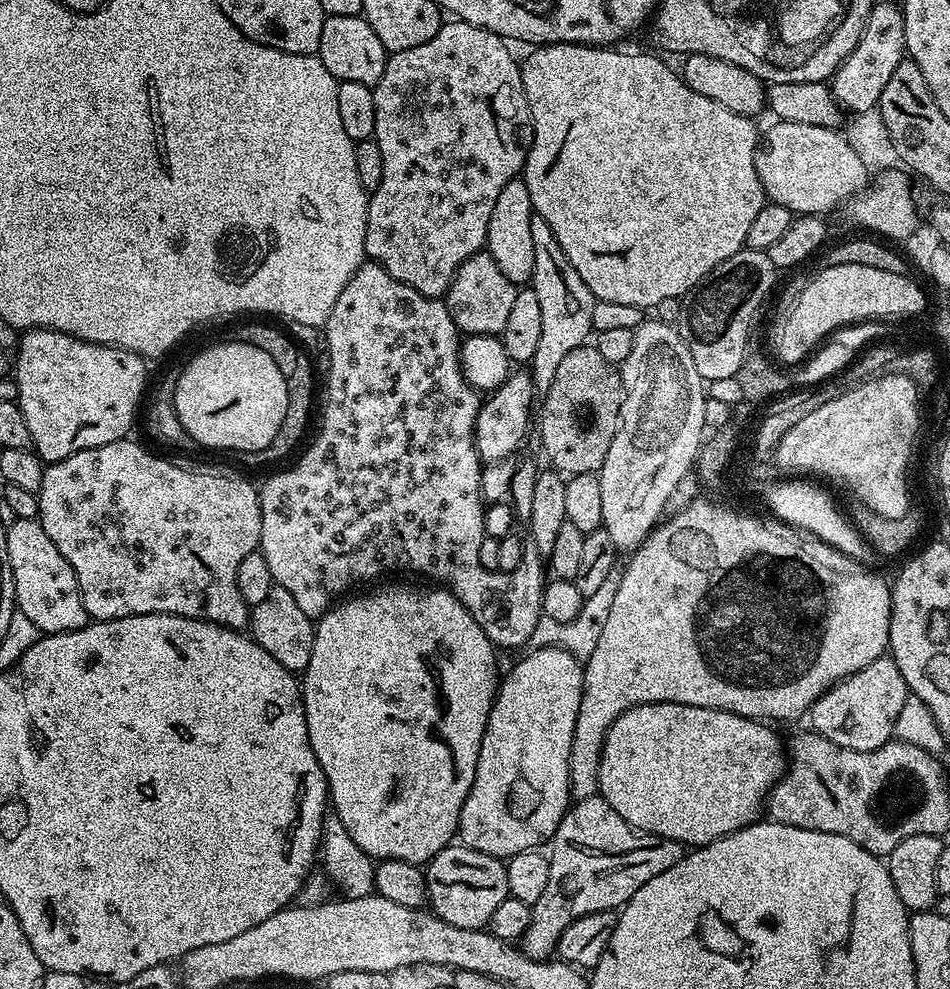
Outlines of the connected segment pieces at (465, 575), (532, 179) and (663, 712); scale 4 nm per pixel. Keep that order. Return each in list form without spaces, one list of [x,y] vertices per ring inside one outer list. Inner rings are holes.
[[[365,262],[365,263],[363,263],[363,264],[361,264],[361,266],[360,266],[360,268],[359,268],[359,269],[358,269],[358,270],[357,270],[357,271],[356,271],[356,272],[355,272],[355,273],[354,273],[354,274],[353,274],[353,275],[352,275],[352,277],[351,277],[351,278],[350,278],[350,282],[346,282],[346,290],[342,290],[342,294],[338,294],[338,302],[334,302],[334,310],[330,310],[330,318],[329,318],[329,319],[328,319],[328,321],[327,321],[327,322],[325,322],[325,324],[324,324],[324,326],[323,326],[323,329],[322,329],[322,331],[323,331],[323,334],[324,334],[324,343],[325,343],[325,345],[326,345],[326,369],[327,369],[327,368],[328,368],[328,381],[326,381],[326,382],[325,382],[325,384],[324,384],[324,381],[323,381],[323,384],[322,384],[322,396],[323,396],[323,392],[324,392],[324,413],[322,413],[322,414],[321,414],[321,416],[320,416],[320,429],[318,429],[318,430],[317,430],[317,432],[316,432],[316,437],[314,437],[314,438],[313,438],[313,440],[312,440],[312,445],[310,445],[310,446],[309,446],[309,448],[308,448],[308,449],[306,449],[306,450],[305,450],[305,452],[304,452],[304,453],[302,453],[302,454],[301,454],[301,456],[300,456],[300,461],[298,461],[298,462],[297,462],[297,464],[296,464],[296,465],[294,465],[294,466],[293,466],[293,468],[288,468],[288,469],[286,469],[286,470],[285,470],[285,472],[276,472],[276,473],[274,473],[274,474],[273,474],[273,476],[272,476],[272,477],[270,477],[270,478],[269,478],[269,480],[268,480],[268,481],[266,481],[266,482],[265,482],[265,484],[264,484],[264,485],[263,485],[263,484],[262,484],[262,483],[261,483],[261,484],[260,484],[260,485],[259,485],[259,488],[258,488],[258,491],[259,491],[259,493],[260,493],[260,509],[261,509],[261,510],[262,510],[262,534],[261,534],[261,535],[260,535],[260,546],[259,546],[259,549],[258,549],[258,550],[259,550],[259,551],[260,551],[260,553],[261,553],[261,554],[263,554],[263,555],[264,555],[264,557],[265,557],[265,558],[266,558],[266,562],[267,562],[267,563],[268,563],[268,565],[269,565],[269,566],[270,566],[270,574],[271,574],[271,575],[272,575],[272,579],[273,579],[273,581],[275,581],[275,583],[276,583],[276,584],[277,584],[277,585],[279,585],[279,587],[281,587],[281,588],[285,588],[285,589],[286,589],[286,590],[290,590],[290,594],[291,594],[291,596],[293,596],[293,598],[295,598],[295,600],[296,600],[296,601],[297,601],[297,602],[298,602],[298,607],[300,607],[300,608],[301,608],[301,610],[303,610],[303,611],[304,611],[304,612],[305,612],[305,614],[306,614],[306,615],[307,615],[307,616],[310,616],[310,617],[313,617],[313,618],[319,618],[319,617],[321,617],[321,616],[323,616],[323,615],[324,615],[324,613],[325,613],[325,612],[327,612],[327,611],[328,611],[328,609],[329,609],[329,607],[330,607],[330,601],[328,601],[328,596],[336,596],[336,595],[338,595],[338,594],[339,594],[339,592],[348,592],[348,591],[349,591],[349,592],[348,592],[348,593],[351,593],[351,592],[352,592],[352,591],[353,591],[353,590],[356,590],[356,589],[352,589],[352,590],[351,590],[351,588],[356,588],[356,587],[358,587],[358,586],[359,586],[359,584],[364,584],[364,583],[366,583],[366,582],[367,582],[367,580],[368,580],[368,579],[370,579],[370,578],[371,578],[371,576],[380,576],[380,575],[382,575],[382,574],[383,574],[383,572],[421,572],[421,574],[422,574],[422,575],[424,575],[424,576],[429,576],[429,578],[430,578],[430,579],[432,579],[432,580],[429,580],[429,581],[432,581],[432,582],[435,582],[435,583],[436,583],[436,584],[437,584],[437,585],[440,585],[440,586],[443,586],[443,587],[445,587],[445,588],[447,588],[447,589],[449,589],[449,590],[451,590],[451,591],[452,591],[452,592],[453,592],[453,593],[454,593],[454,594],[455,594],[455,596],[457,596],[457,598],[459,598],[459,600],[460,600],[460,601],[461,601],[461,602],[462,602],[462,606],[466,606],[466,610],[470,610],[470,614],[471,614],[471,615],[472,615],[472,617],[473,617],[473,618],[474,618],[474,622],[478,622],[478,626],[482,626],[482,630],[483,630],[483,631],[484,631],[484,633],[485,633],[485,634],[486,634],[486,638],[490,638],[490,642],[491,642],[491,643],[492,643],[492,645],[494,645],[494,646],[495,646],[495,647],[496,647],[496,648],[497,648],[497,649],[500,649],[500,650],[503,650],[503,648],[518,648],[518,647],[520,647],[520,646],[521,646],[521,645],[522,645],[522,644],[524,644],[524,643],[525,643],[525,644],[526,644],[526,645],[527,645],[527,644],[528,644],[528,643],[529,643],[529,641],[531,641],[531,638],[532,638],[532,635],[533,635],[533,634],[534,634],[534,630],[535,630],[535,627],[536,627],[536,625],[538,625],[538,622],[539,622],[539,620],[540,620],[540,617],[541,617],[541,615],[542,615],[542,613],[541,613],[541,610],[540,610],[540,607],[541,607],[541,606],[542,606],[542,594],[543,594],[543,593],[544,593],[544,586],[545,586],[545,583],[546,583],[546,568],[545,568],[545,565],[544,565],[544,564],[543,564],[543,563],[542,563],[542,558],[541,558],[541,556],[540,556],[540,555],[539,555],[539,554],[537,554],[537,553],[536,553],[536,549],[535,549],[535,548],[533,548],[533,547],[531,547],[531,546],[528,546],[528,547],[525,547],[525,549],[524,549],[524,553],[523,553],[523,554],[522,554],[522,562],[518,562],[518,566],[517,566],[517,567],[516,567],[516,569],[515,569],[515,570],[513,570],[513,572],[502,572],[502,571],[499,571],[499,572],[491,572],[491,571],[490,571],[490,570],[486,570],[486,568],[485,568],[485,567],[484,567],[484,566],[482,566],[482,562],[481,562],[481,559],[480,559],[480,557],[479,557],[479,553],[478,553],[478,549],[479,549],[479,547],[480,547],[480,545],[481,545],[481,544],[482,544],[482,542],[483,542],[483,541],[484,541],[484,537],[485,537],[485,535],[486,535],[486,520],[485,520],[485,524],[484,524],[484,506],[483,506],[483,504],[482,504],[482,502],[483,502],[483,503],[484,503],[484,495],[483,495],[483,485],[484,485],[484,483],[483,483],[483,471],[482,471],[482,461],[481,461],[481,458],[480,458],[480,456],[479,456],[479,455],[478,455],[478,454],[477,454],[477,450],[476,450],[476,419],[477,419],[477,418],[478,418],[478,414],[479,414],[479,413],[480,413],[480,406],[481,406],[481,403],[482,403],[482,396],[481,396],[481,393],[480,393],[480,392],[479,392],[479,391],[477,391],[477,389],[475,389],[475,388],[473,388],[473,387],[472,387],[472,385],[471,385],[471,384],[469,384],[469,383],[468,383],[468,378],[467,378],[467,376],[465,376],[465,375],[464,375],[464,371],[462,371],[462,369],[461,369],[461,368],[460,368],[460,345],[461,345],[461,343],[462,343],[462,336],[461,336],[461,333],[460,333],[460,332],[459,332],[459,331],[458,331],[458,329],[457,329],[457,327],[456,327],[456,324],[455,324],[455,323],[454,323],[454,322],[453,322],[453,321],[452,321],[452,319],[451,319],[451,318],[450,318],[450,310],[449,310],[449,309],[448,309],[448,305],[447,305],[447,303],[445,303],[445,301],[444,301],[444,300],[443,300],[443,299],[440,299],[440,298],[433,298],[433,297],[431,297],[431,296],[423,296],[423,295],[422,295],[422,294],[418,294],[418,290],[414,290],[414,289],[413,289],[413,288],[411,288],[411,287],[410,287],[410,286],[406,286],[406,282],[398,282],[398,278],[390,278],[390,274],[386,274],[386,270],[385,270],[385,269],[384,269],[384,268],[383,268],[383,267],[382,267],[382,266],[381,266],[381,265],[380,265],[380,264],[373,264],[373,263],[371,263],[371,262]]]
[[[546,44],[536,46],[531,49],[532,52],[520,64],[520,73],[522,74],[522,86],[526,94],[526,102],[528,103],[528,114],[530,117],[530,129],[532,128],[532,145],[527,145],[526,155],[524,158],[524,166],[522,169],[522,178],[526,182],[526,190],[530,190],[530,202],[532,203],[532,211],[535,215],[540,216],[546,222],[546,226],[550,226],[550,230],[554,230],[554,238],[558,238],[558,246],[562,246],[562,254],[566,254],[566,258],[570,258],[570,266],[574,266],[574,270],[578,270],[578,274],[582,277],[582,282],[586,282],[586,286],[592,291],[593,296],[597,300],[605,300],[606,302],[618,302],[621,306],[638,306],[645,310],[655,309],[658,302],[664,301],[666,298],[683,298],[691,288],[702,278],[706,278],[706,274],[710,274],[710,270],[714,270],[714,266],[718,266],[722,262],[726,262],[726,258],[730,258],[734,253],[740,251],[746,245],[746,234],[750,231],[750,226],[754,222],[754,218],[758,215],[758,210],[762,210],[762,206],[766,202],[764,187],[758,176],[756,169],[756,154],[758,151],[758,132],[756,136],[756,128],[751,119],[746,116],[734,114],[734,110],[726,110],[726,106],[722,106],[719,102],[714,102],[711,98],[705,98],[702,94],[698,94],[698,90],[690,90],[690,86],[686,86],[683,75],[679,71],[676,72],[667,64],[659,55],[651,56],[648,52],[619,52],[621,49],[616,46],[593,46],[591,44]]]
[[[640,704],[623,712],[606,734],[600,755],[599,795],[640,832],[653,832],[682,846],[709,844],[761,819],[768,791],[780,781],[786,767],[785,741],[783,744],[772,728],[775,727],[726,710]]]

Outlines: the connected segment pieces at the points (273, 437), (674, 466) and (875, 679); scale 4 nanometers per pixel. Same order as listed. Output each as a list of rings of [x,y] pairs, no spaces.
[[[235,338],[229,339],[229,344],[212,344],[209,348],[204,348],[184,369],[180,372],[180,377],[174,380],[176,393],[173,398],[173,406],[177,410],[177,416],[181,420],[182,426],[186,428],[187,434],[196,440],[197,445],[201,449],[204,448],[229,448],[232,452],[252,452],[259,454],[264,448],[271,448],[278,440],[278,426],[282,426],[282,418],[286,418],[286,402],[288,395],[286,394],[286,378],[282,378],[282,370],[278,370],[278,362],[270,359],[270,354],[266,354],[263,350],[258,350],[258,346],[250,346],[243,344],[241,340]]]
[[[655,318],[645,319],[635,329],[634,346],[630,350],[630,358],[626,358],[620,368],[620,378],[623,388],[620,425],[603,466],[600,467],[598,478],[602,499],[602,527],[610,534],[617,551],[628,554],[639,548],[661,521],[666,500],[670,498],[676,483],[693,469],[706,432],[705,402],[708,396],[704,393],[706,381],[698,374],[694,358],[690,358],[690,350],[679,331],[673,325],[663,324]]]
[[[885,654],[870,662],[870,666],[826,689],[812,703],[811,727],[838,746],[873,752],[893,739],[898,713],[902,706],[906,706],[909,695],[908,683],[906,678],[902,678],[902,670],[898,670],[891,655]]]

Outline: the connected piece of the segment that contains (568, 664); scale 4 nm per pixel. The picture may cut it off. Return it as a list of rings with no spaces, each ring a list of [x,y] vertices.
[[[533,647],[531,651],[505,676],[503,673],[499,681],[496,700],[482,734],[476,777],[470,794],[466,794],[460,815],[459,843],[465,848],[501,858],[547,845],[570,807],[568,759],[570,742],[574,738],[574,722],[578,722],[578,706],[582,702],[584,666],[574,653],[564,648]]]

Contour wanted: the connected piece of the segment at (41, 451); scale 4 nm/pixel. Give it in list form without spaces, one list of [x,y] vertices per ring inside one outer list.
[[[53,328],[27,329],[14,349],[14,379],[16,399],[26,417],[36,455],[53,464],[62,458],[70,458],[70,454],[78,450],[125,439],[131,433],[128,431],[136,420],[136,411],[144,396],[144,383],[148,380],[148,368],[144,364],[147,364],[145,357],[125,348],[86,342]]]

